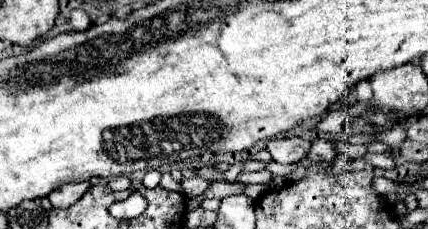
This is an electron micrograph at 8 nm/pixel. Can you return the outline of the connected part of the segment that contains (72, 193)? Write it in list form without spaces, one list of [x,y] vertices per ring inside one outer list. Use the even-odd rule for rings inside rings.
[[[83,181],[83,183],[67,183],[67,185],[61,185],[61,189],[53,191],[49,195],[49,201],[53,207],[69,207],[73,205],[87,189],[89,189],[89,181]]]

